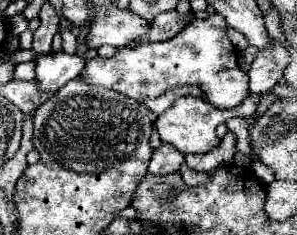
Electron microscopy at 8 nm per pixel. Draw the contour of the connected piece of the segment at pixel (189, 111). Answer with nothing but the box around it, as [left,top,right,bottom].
[156,94,260,154]

